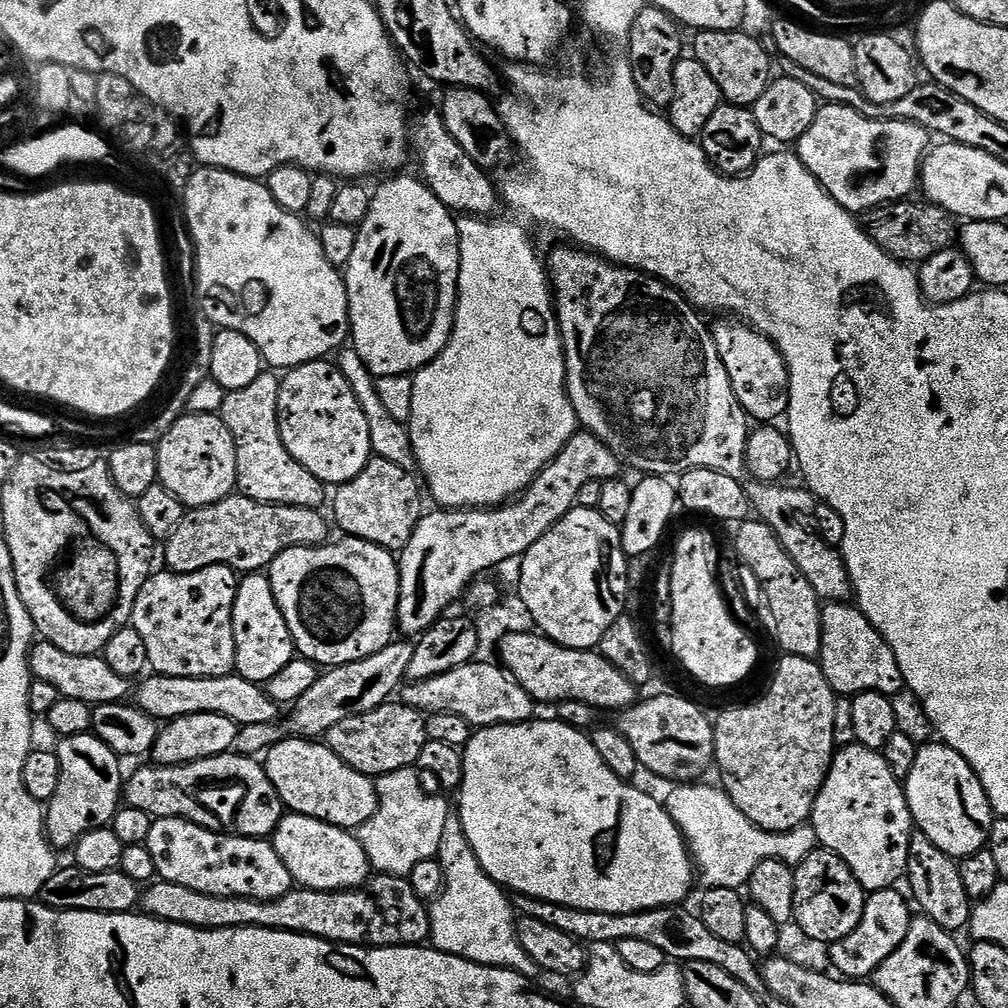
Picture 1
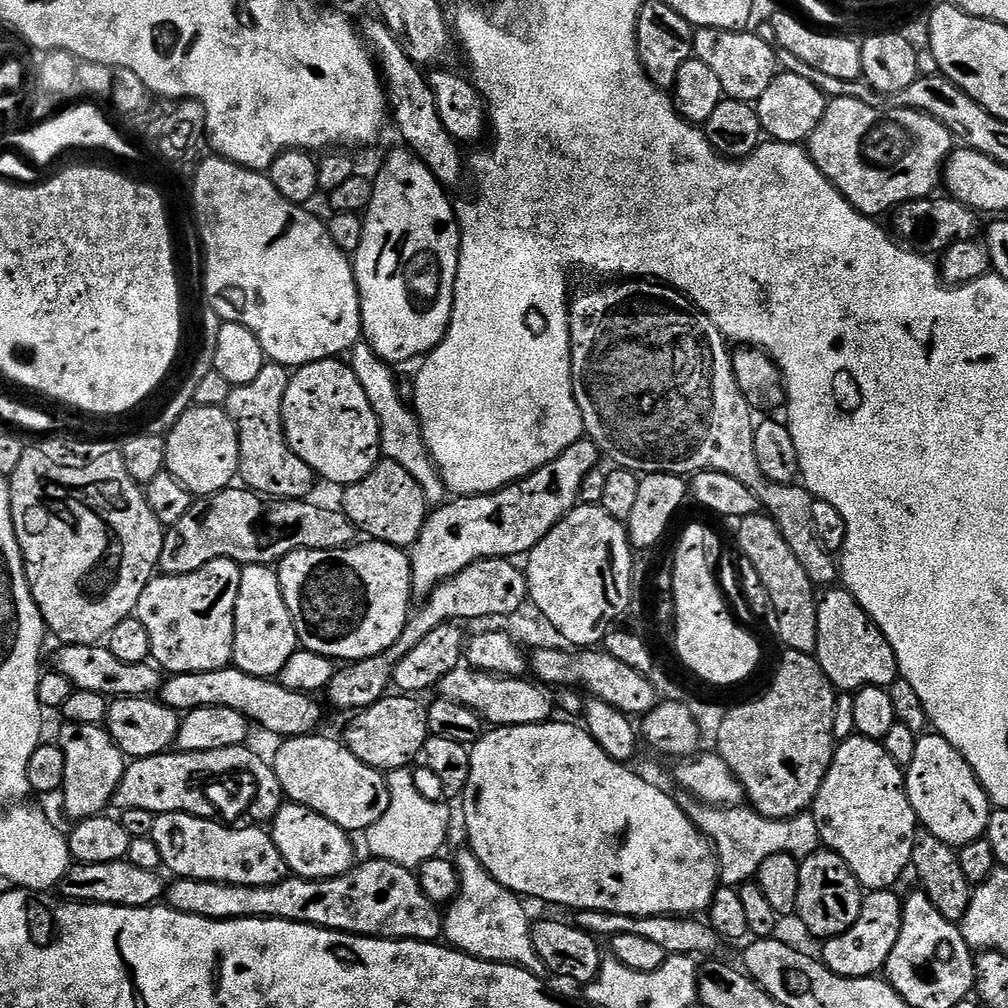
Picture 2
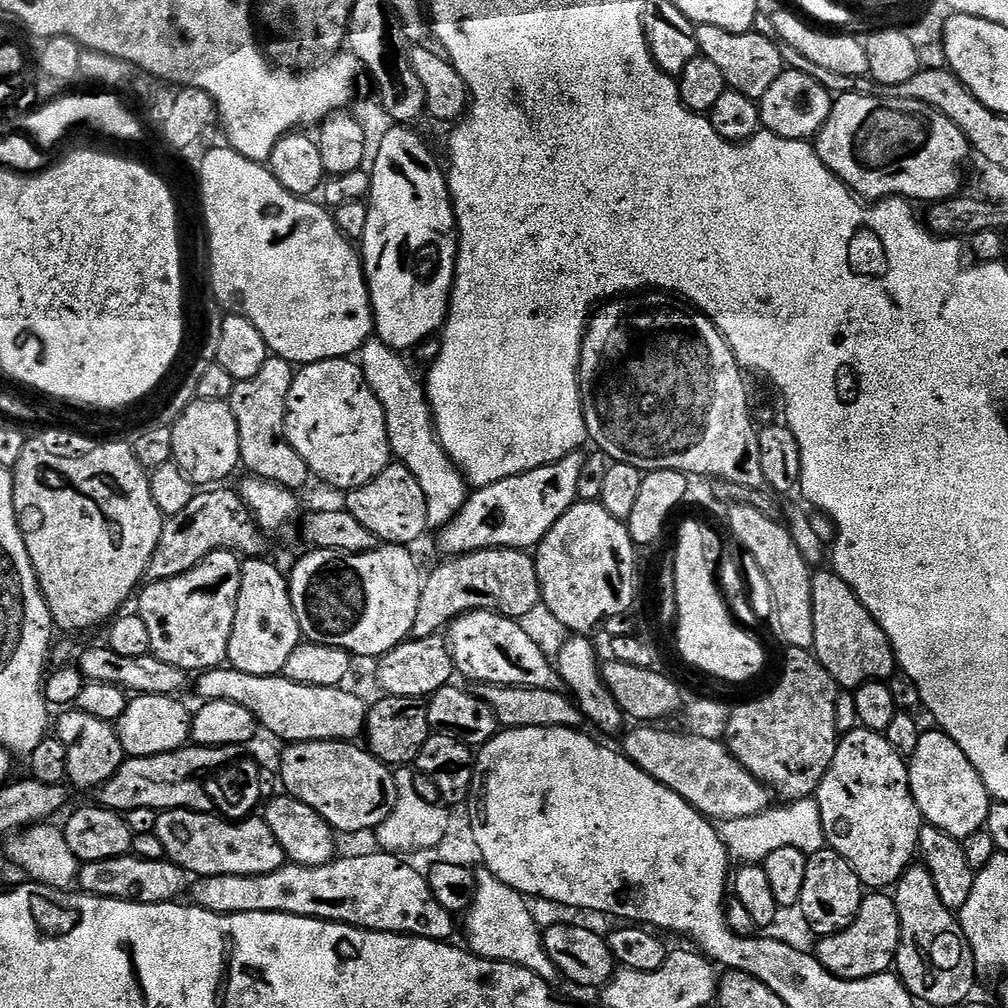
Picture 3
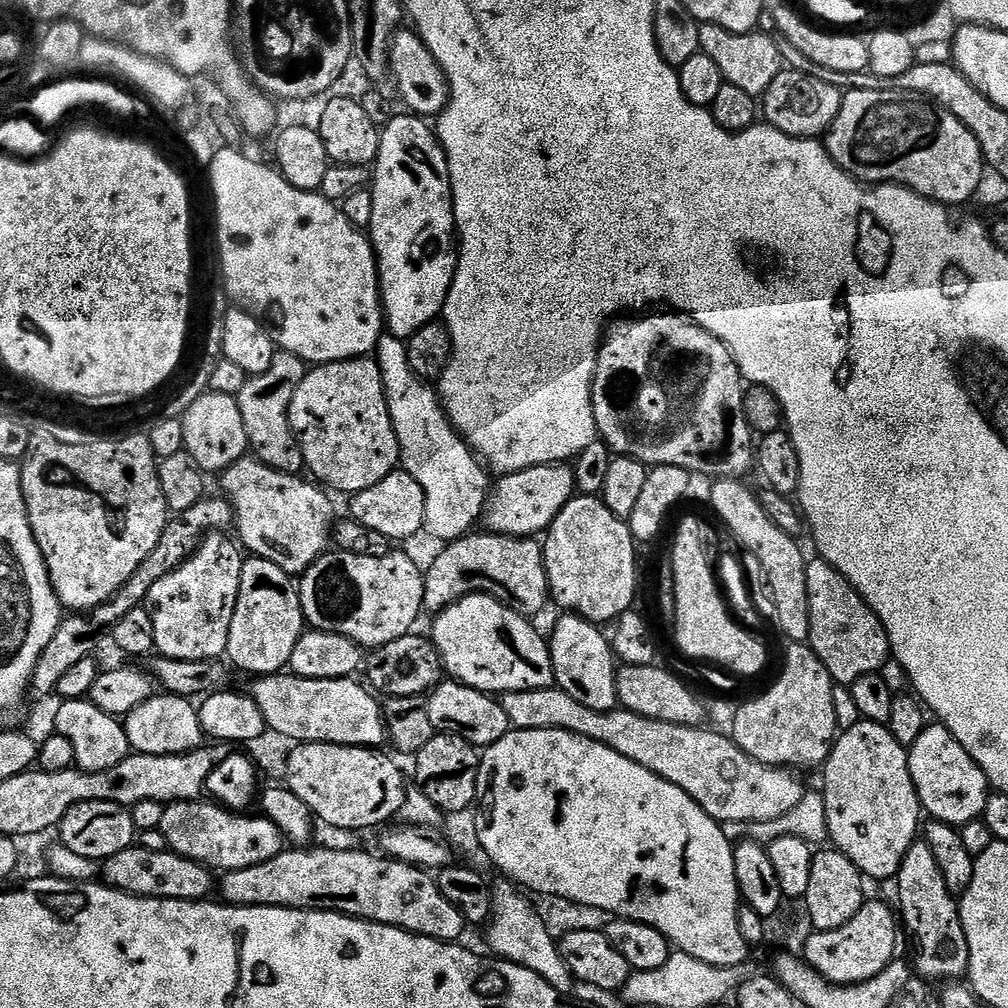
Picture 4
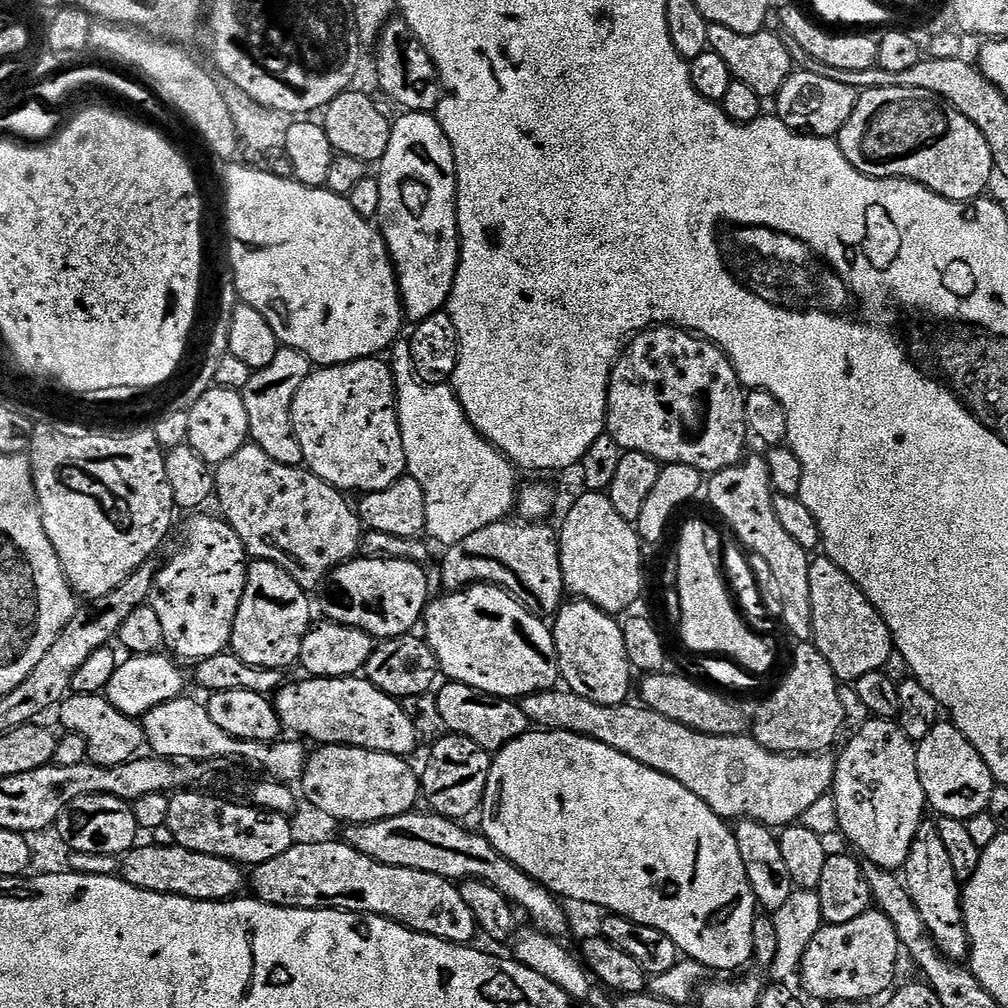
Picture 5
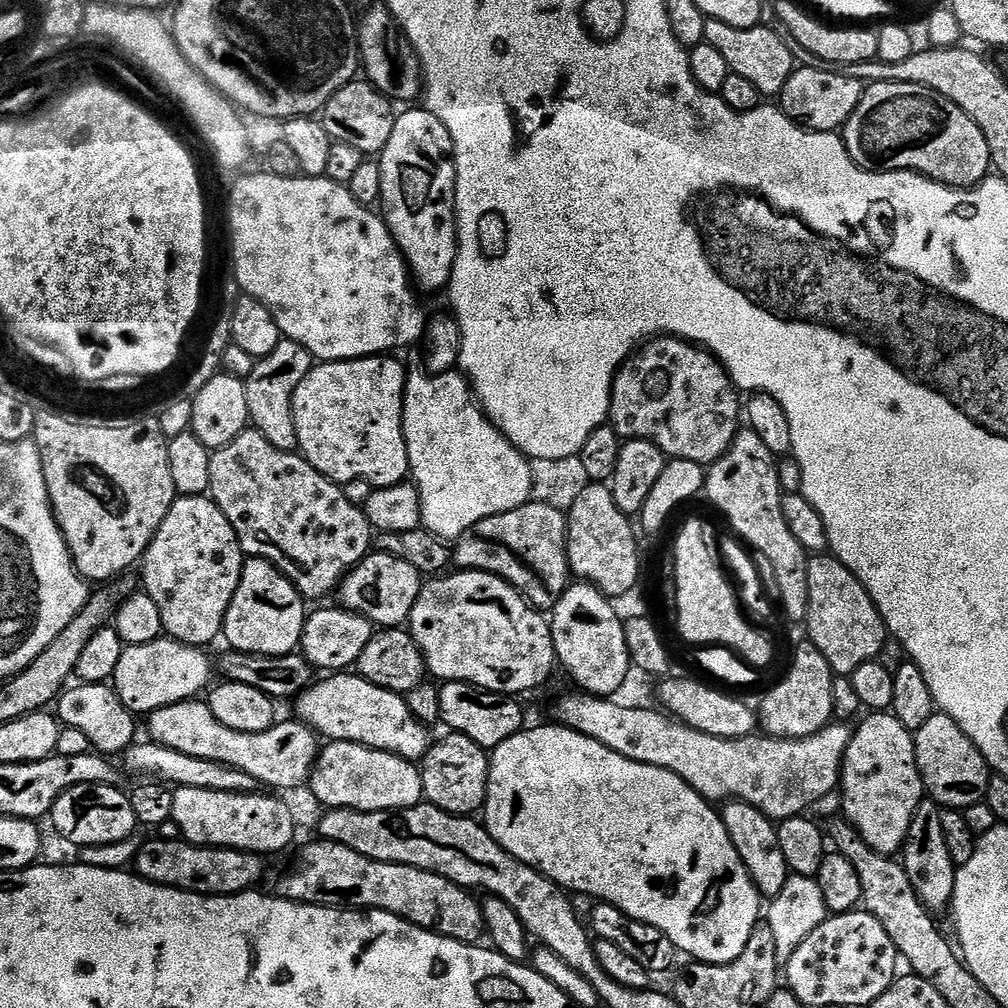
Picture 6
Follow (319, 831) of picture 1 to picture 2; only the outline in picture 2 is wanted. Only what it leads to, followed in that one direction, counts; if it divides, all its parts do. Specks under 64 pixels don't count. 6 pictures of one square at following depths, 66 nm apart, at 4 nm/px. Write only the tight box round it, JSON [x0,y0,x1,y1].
[270,802,358,880]

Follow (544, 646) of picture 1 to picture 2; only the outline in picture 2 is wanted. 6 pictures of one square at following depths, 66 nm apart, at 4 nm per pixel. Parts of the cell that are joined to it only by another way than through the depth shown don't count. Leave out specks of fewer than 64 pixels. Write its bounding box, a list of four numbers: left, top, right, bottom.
[530,649,658,718]

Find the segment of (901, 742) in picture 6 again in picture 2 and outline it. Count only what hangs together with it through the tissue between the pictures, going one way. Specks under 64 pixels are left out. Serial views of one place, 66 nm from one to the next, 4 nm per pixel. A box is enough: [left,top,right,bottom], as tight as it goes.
[810,734,918,892]

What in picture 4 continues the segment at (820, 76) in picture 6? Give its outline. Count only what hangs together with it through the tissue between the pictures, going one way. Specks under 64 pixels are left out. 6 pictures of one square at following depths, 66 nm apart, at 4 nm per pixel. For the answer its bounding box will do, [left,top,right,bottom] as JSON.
[762,70,842,138]

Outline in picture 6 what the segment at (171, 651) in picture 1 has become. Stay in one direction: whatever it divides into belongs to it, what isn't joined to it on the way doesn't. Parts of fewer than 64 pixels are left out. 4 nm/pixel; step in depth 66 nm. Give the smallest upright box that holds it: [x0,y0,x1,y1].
[139,495,245,648]

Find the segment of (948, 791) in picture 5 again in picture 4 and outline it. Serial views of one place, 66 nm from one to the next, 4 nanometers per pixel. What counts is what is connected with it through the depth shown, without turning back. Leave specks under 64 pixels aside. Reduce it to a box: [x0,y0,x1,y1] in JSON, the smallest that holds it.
[908,722,990,826]

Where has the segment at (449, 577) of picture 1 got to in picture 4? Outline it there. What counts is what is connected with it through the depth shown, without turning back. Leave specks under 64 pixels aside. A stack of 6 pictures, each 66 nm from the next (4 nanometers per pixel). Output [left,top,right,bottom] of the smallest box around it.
[483,463,576,537]

